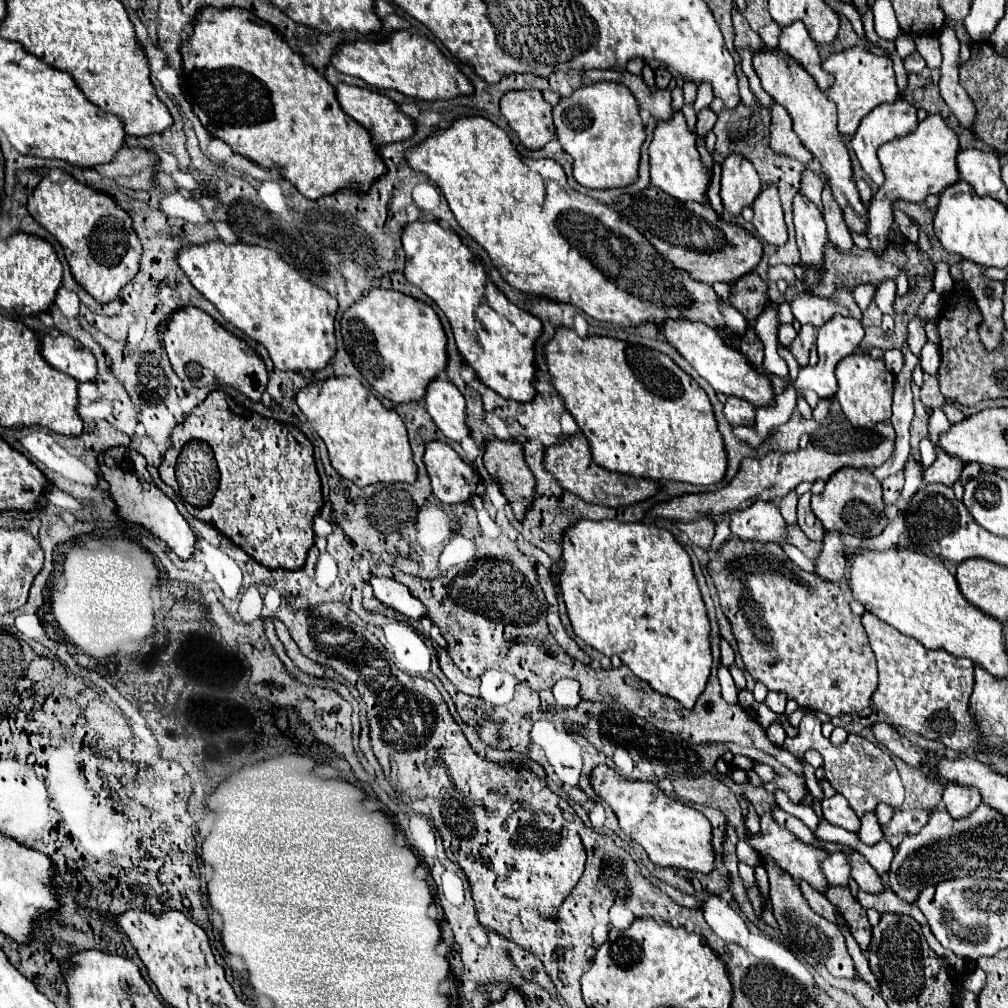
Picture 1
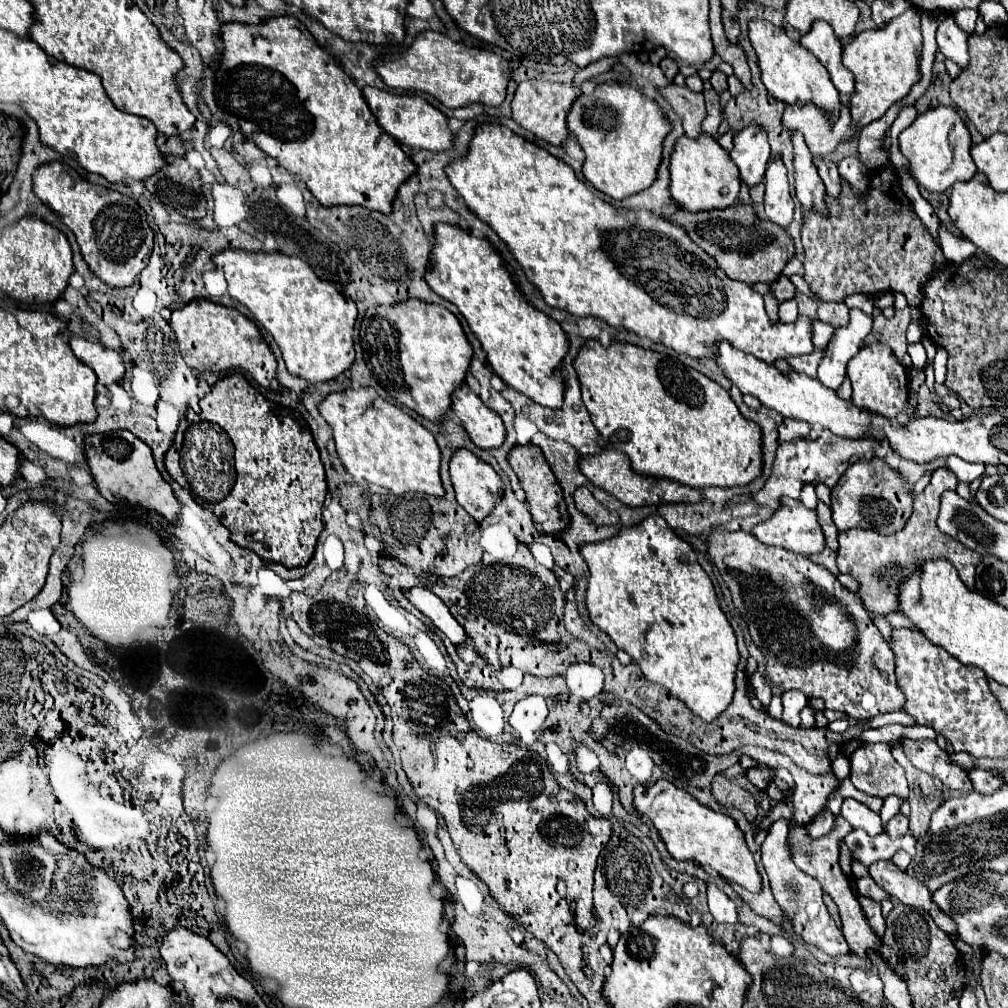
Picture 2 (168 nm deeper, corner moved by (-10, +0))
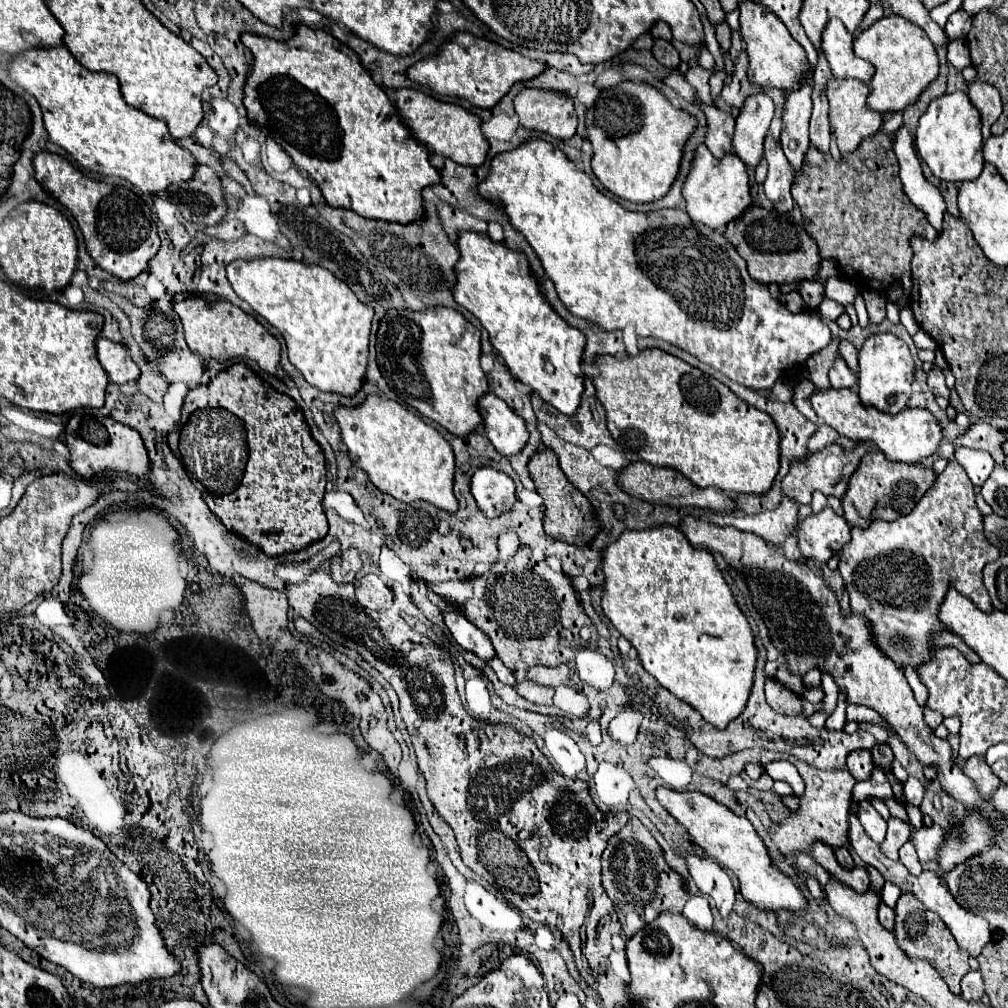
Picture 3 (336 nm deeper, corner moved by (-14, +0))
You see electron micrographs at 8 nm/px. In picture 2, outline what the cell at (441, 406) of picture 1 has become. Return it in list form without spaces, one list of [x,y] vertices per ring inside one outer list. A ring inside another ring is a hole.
[[[466,385],[452,393],[452,411],[480,449],[496,449],[502,445],[506,431],[500,415],[486,407],[480,397]]]

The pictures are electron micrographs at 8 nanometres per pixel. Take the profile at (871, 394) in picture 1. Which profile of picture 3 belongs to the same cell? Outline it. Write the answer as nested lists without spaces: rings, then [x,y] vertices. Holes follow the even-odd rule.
[[[892,333],[870,335],[858,353],[858,363],[860,363],[858,395],[862,403],[884,413],[892,413],[892,415],[900,413],[912,395],[912,381],[914,381],[914,359],[910,355],[908,345]]]

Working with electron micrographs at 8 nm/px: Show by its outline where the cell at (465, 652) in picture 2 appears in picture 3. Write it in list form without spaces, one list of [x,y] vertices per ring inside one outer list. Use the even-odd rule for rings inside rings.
[[[494,657],[494,659],[490,659],[488,661],[488,665],[494,669],[494,673],[498,675],[498,679],[500,681],[504,681],[506,685],[512,685],[512,687],[516,687],[516,677],[514,677],[514,671],[510,671],[498,657]]]

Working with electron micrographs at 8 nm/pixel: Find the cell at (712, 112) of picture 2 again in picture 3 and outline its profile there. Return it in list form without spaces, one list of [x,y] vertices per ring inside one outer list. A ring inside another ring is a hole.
[[[722,69],[722,71],[718,71],[718,73],[714,73],[714,75],[710,77],[710,87],[712,87],[712,97],[718,97],[718,95],[720,95],[722,87],[724,87],[724,79],[726,79],[726,69]]]

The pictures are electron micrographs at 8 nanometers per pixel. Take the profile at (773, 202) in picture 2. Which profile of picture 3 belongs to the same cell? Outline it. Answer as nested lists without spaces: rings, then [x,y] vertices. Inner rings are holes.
[[[770,133],[764,141],[764,157],[768,161],[768,175],[764,181],[766,197],[774,203],[774,209],[786,213],[792,209],[794,199],[790,195],[790,187],[794,181],[794,169],[782,153],[780,141],[776,141]]]

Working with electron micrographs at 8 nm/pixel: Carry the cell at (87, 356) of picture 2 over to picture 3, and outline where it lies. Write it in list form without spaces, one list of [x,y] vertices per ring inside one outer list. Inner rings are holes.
[[[98,337],[98,361],[106,369],[108,377],[116,385],[136,381],[140,377],[140,367],[132,361],[128,349],[122,343],[114,343],[106,337]]]

